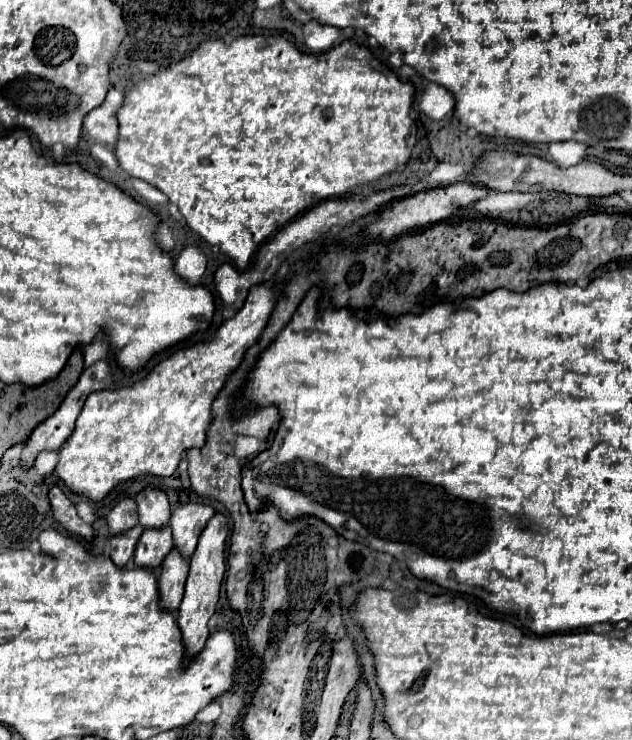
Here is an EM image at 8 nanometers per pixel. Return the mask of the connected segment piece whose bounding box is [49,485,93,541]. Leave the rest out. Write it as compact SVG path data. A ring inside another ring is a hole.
M57 485L51 487L51 491L49 491L49 501L51 501L51 507L53 507L55 519L57 519L71 535L83 537L85 541L93 541L93 529L91 529L91 525L87 525L87 523L77 515L75 505L67 499L67 495L65 495Z

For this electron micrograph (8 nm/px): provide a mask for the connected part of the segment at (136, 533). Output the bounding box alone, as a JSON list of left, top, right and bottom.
[109,525,143,567]

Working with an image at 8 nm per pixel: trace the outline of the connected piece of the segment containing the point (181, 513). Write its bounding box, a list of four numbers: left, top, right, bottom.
[169,503,215,559]

